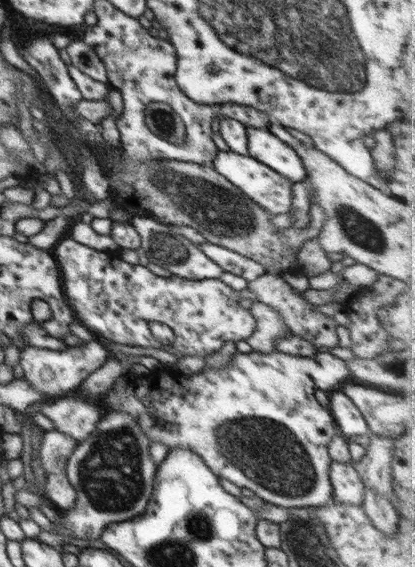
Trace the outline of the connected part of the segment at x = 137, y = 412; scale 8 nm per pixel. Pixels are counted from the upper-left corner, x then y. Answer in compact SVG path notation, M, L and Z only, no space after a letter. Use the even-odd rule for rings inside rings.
M276 350L267 354L254 351L245 354L235 351L228 365L219 367L219 369L213 369L213 379L207 377L207 373L205 373L209 369L203 369L201 373L195 373L195 375L189 375L189 377L187 375L179 375L179 373L169 371L169 369L175 369L175 367L165 366L158 370L152 370L148 375L145 374L132 379L128 378L124 382L118 383L99 401L99 406L101 406L104 413L111 412L110 409L113 412L128 413L137 420L139 427L145 432L145 436L149 438L150 443L151 441L158 441L163 443L163 445L167 445L169 450L174 447L190 449L205 462L205 465L218 478L223 477L223 479L235 483L237 487L251 489L257 497L260 497L265 502L281 505L281 507L321 507L332 499L333 488L329 477L332 459L329 457L327 447L331 443L331 439L340 433L337 430L330 409L325 409L318 402L314 391L316 389L322 389L323 391L331 390L331 387L339 385L343 379L347 379L350 376L350 370L347 369L347 363L343 359L331 355L329 352L318 352L315 356L307 358L283 354ZM245 417L263 417L263 419L277 421L277 423L285 425L299 439L299 443L303 445L305 453L309 455L311 465L315 467L315 489L311 489L309 493L305 493L301 497L285 497L285 495L273 493L273 491L265 489L263 485L251 481L241 469L231 465L221 455L221 451L217 449L217 429L223 423L227 423L227 419L235 421L235 419L245 419Z

